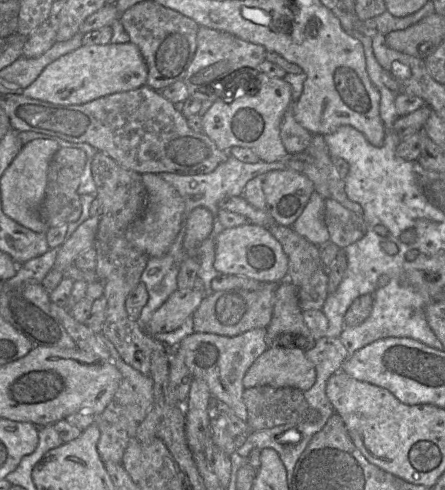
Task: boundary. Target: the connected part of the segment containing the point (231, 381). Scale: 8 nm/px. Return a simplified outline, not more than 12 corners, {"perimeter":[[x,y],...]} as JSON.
{"perimeter":[[266,328],[193,332],[180,350],[193,378],[247,421],[243,378],[268,348]]}

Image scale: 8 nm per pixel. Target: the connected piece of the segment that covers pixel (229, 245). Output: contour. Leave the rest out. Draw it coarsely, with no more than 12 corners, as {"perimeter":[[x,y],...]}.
{"perimeter":[[265,226],[215,237],[214,268],[261,283],[287,279],[288,258]]}

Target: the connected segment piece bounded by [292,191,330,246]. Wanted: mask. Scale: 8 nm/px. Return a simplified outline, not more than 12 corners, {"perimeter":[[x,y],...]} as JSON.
{"perimeter":[[314,191],[292,225],[317,246],[330,240],[325,200]]}

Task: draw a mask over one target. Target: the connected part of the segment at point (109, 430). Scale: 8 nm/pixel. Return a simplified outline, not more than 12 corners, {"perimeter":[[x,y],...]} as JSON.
{"perimeter":[[127,364],[96,416],[103,462],[122,463],[153,406],[153,380]]}

